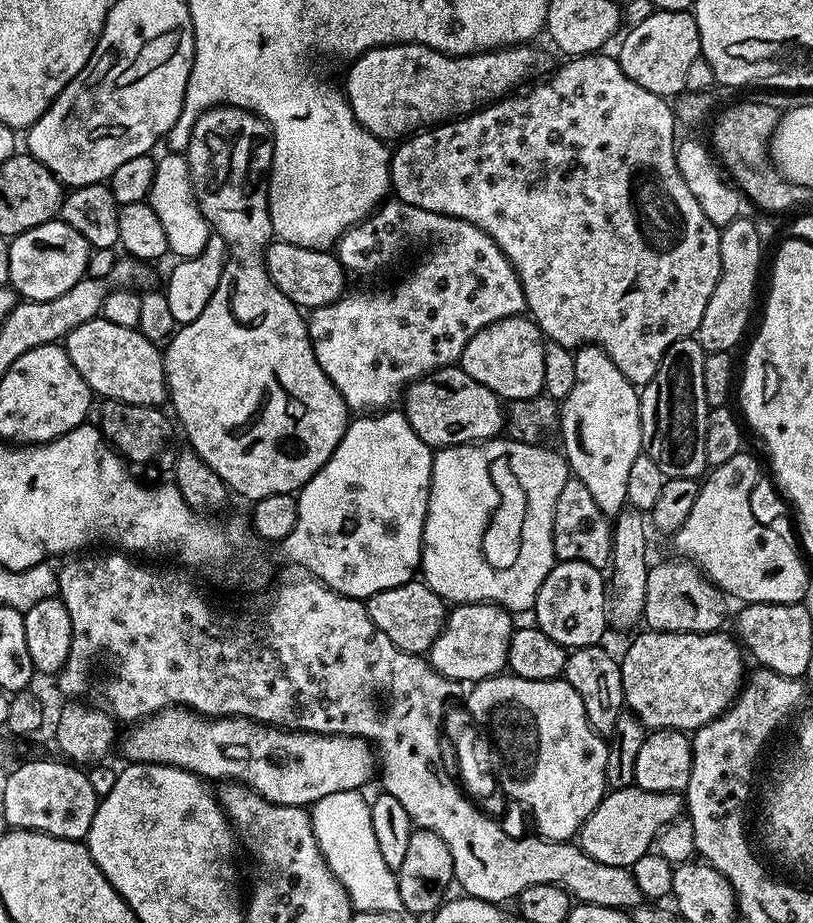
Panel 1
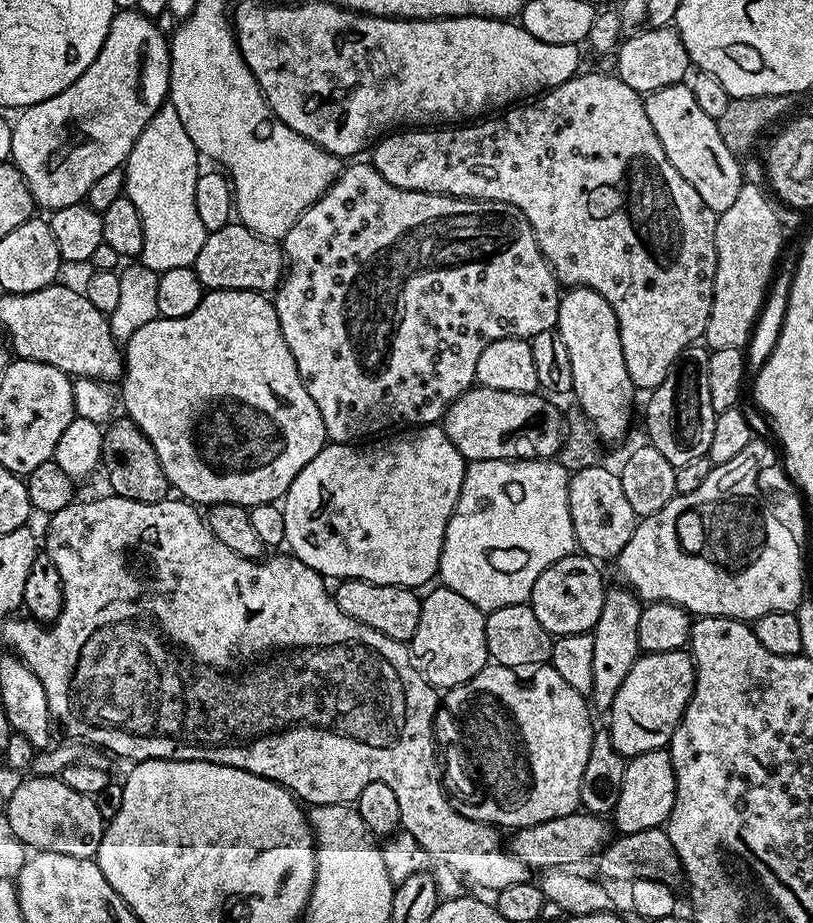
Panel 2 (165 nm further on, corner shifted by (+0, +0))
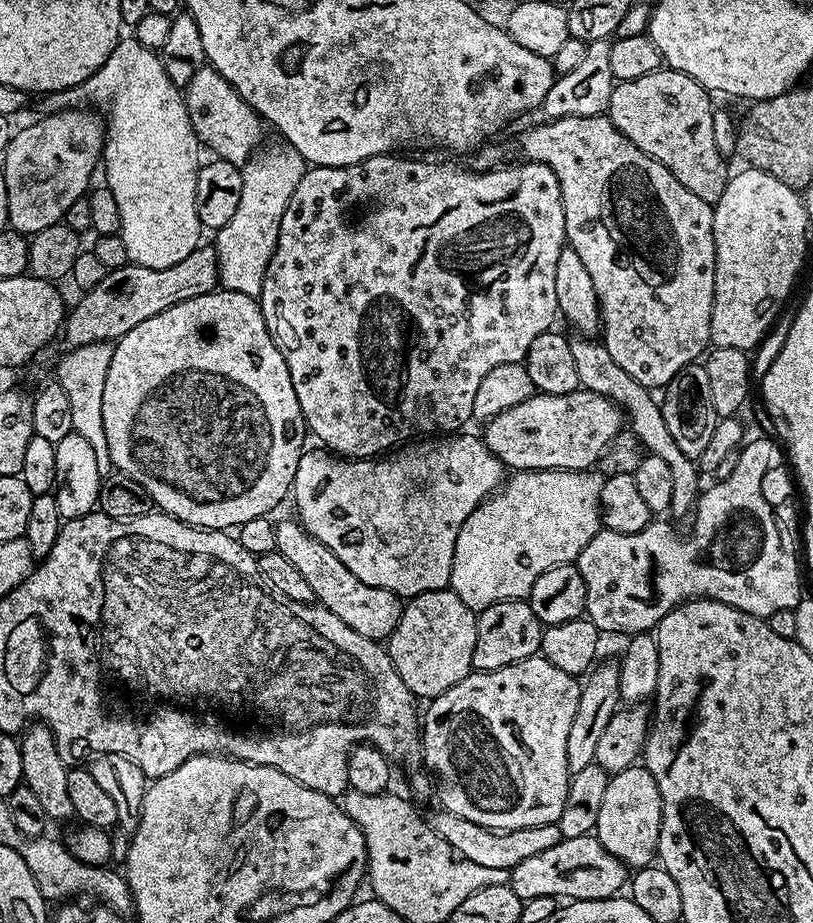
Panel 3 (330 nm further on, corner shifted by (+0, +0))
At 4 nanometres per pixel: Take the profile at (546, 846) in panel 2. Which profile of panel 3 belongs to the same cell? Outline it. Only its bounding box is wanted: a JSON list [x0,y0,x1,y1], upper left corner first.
[427,810,562,870]

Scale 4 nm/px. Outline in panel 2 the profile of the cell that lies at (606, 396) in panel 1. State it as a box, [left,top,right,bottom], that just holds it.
[555,288,634,441]

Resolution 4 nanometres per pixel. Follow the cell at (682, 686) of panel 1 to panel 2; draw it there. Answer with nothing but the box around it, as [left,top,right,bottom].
[606,651,696,758]

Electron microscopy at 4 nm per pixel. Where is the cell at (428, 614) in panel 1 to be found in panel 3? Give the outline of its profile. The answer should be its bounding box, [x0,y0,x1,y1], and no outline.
[276,519,405,642]

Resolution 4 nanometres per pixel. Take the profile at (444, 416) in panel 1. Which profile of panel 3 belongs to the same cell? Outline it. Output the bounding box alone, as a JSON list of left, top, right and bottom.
[482,390,622,472]

